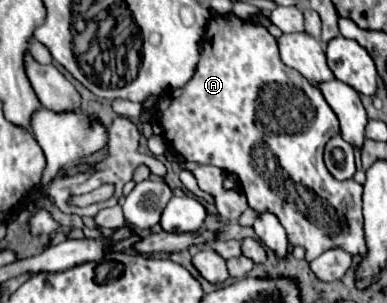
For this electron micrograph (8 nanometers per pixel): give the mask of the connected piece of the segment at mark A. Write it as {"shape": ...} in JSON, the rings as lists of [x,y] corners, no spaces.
{"shape":[[[213,16],[211,22],[209,22],[209,26],[207,26],[207,32],[205,32],[201,60],[199,60],[199,64],[195,68],[193,78],[183,88],[173,90],[173,92],[165,94],[159,100],[157,116],[159,116],[159,122],[161,122],[163,130],[165,130],[165,140],[173,146],[173,150],[177,154],[181,154],[185,160],[191,160],[191,162],[197,162],[197,164],[211,164],[211,166],[221,168],[223,172],[235,174],[237,180],[239,180],[239,184],[241,184],[241,190],[247,196],[249,206],[257,214],[259,212],[271,212],[271,214],[275,214],[279,218],[279,222],[283,224],[285,232],[287,232],[289,244],[305,248],[305,260],[307,262],[313,262],[323,252],[335,250],[335,248],[341,248],[341,250],[345,250],[351,256],[361,256],[363,258],[363,252],[367,252],[367,242],[365,242],[365,236],[363,236],[363,212],[361,212],[363,186],[357,184],[355,180],[343,180],[343,182],[335,180],[327,172],[325,162],[323,162],[323,148],[325,148],[325,144],[327,144],[329,138],[333,138],[335,134],[339,134],[339,120],[335,120],[335,112],[331,112],[331,108],[325,102],[325,98],[319,92],[319,88],[315,84],[311,84],[309,80],[303,80],[303,76],[299,76],[299,72],[295,72],[293,68],[287,68],[279,60],[277,40],[267,32],[267,28],[257,26],[257,24],[251,24],[251,22],[245,22],[245,20],[237,18],[237,16]]]}

